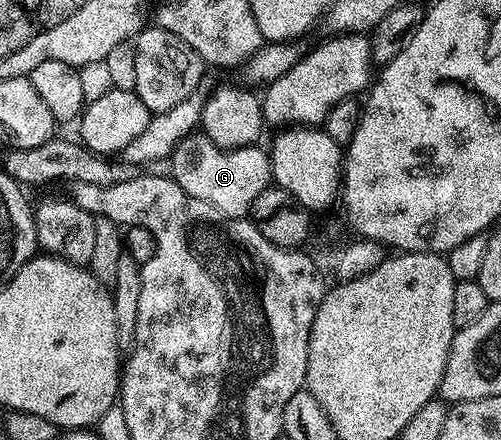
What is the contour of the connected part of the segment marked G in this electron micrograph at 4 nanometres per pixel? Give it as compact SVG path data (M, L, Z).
M202 134L186 136L169 157L169 175L172 180L193 198L209 202L221 214L238 220L250 213L257 194L272 187L271 158L262 147L218 148L212 140Z

